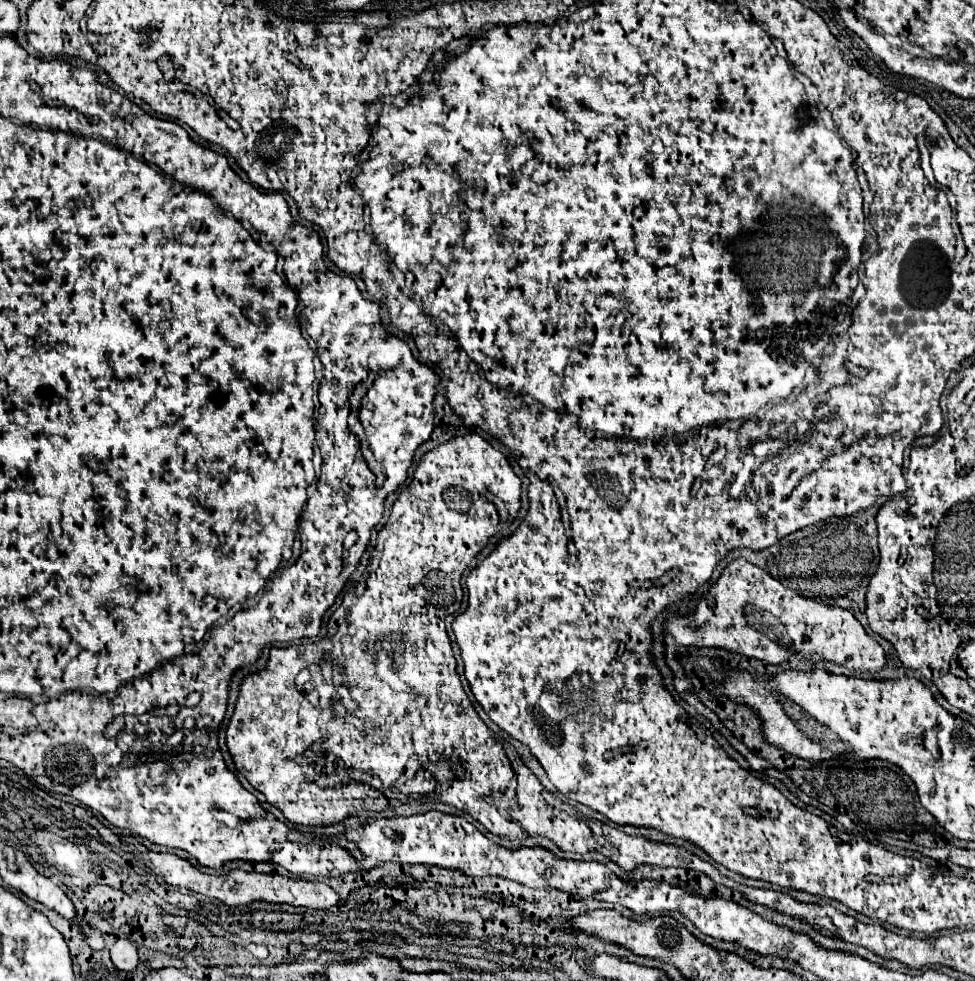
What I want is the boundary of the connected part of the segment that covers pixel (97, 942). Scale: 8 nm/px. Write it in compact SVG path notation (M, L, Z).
M83 926L81 932L83 932L85 942L89 944L91 950L103 950L103 948L105 948L105 940L103 940L101 930L95 930L95 928L91 928L91 926Z

